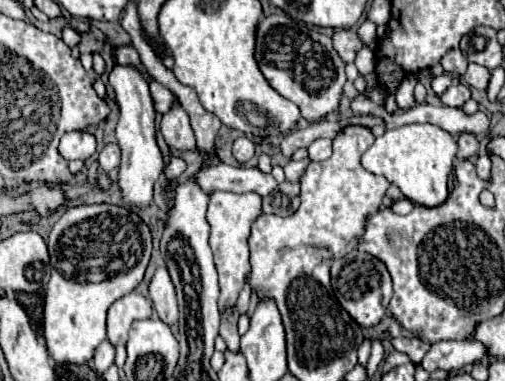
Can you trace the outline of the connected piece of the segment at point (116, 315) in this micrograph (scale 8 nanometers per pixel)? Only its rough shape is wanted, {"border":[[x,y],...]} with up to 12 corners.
{"border":[[131,292],[107,312],[107,340],[127,344],[135,320],[151,316],[151,302]]}

